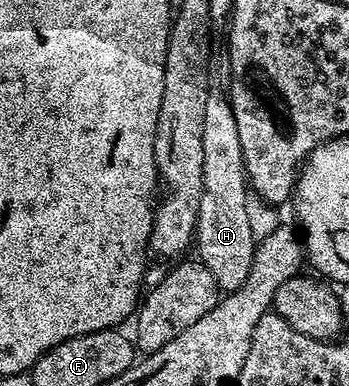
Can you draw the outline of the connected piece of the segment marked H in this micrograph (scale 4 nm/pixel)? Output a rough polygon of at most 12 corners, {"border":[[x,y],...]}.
{"border":[[204,104],[198,260],[218,288],[250,275],[256,240],[233,106]]}

